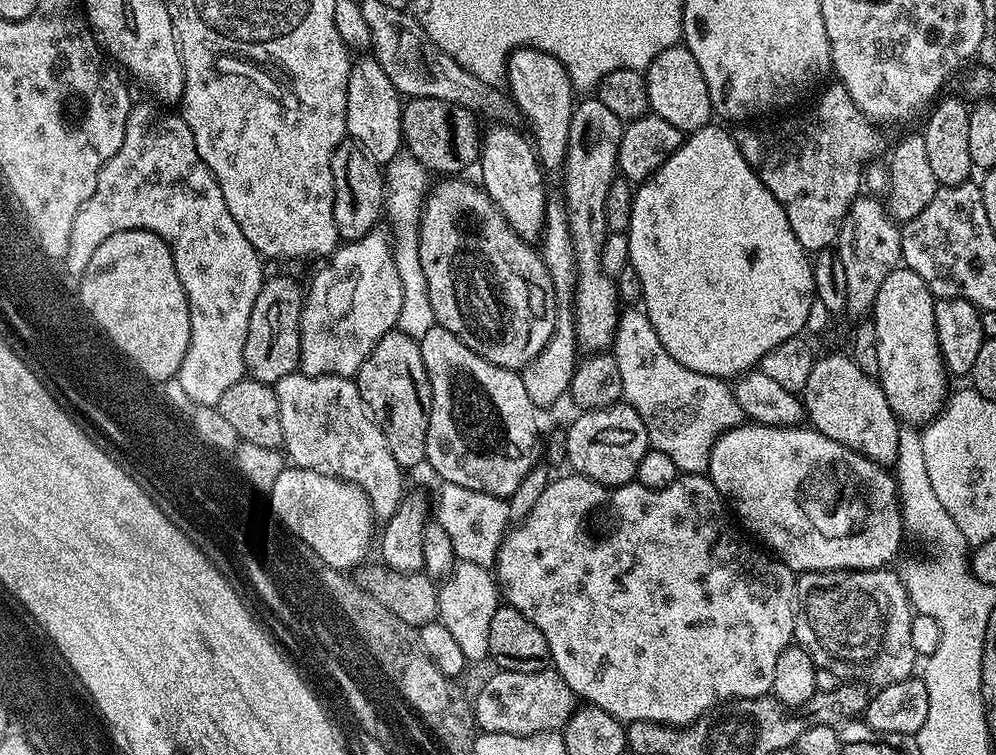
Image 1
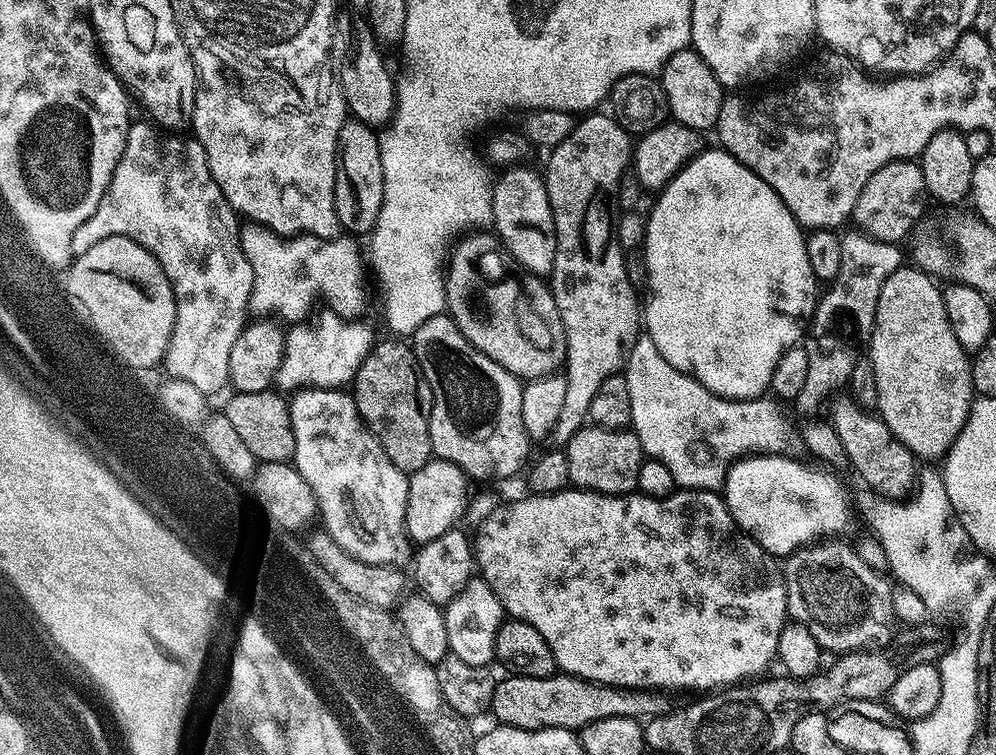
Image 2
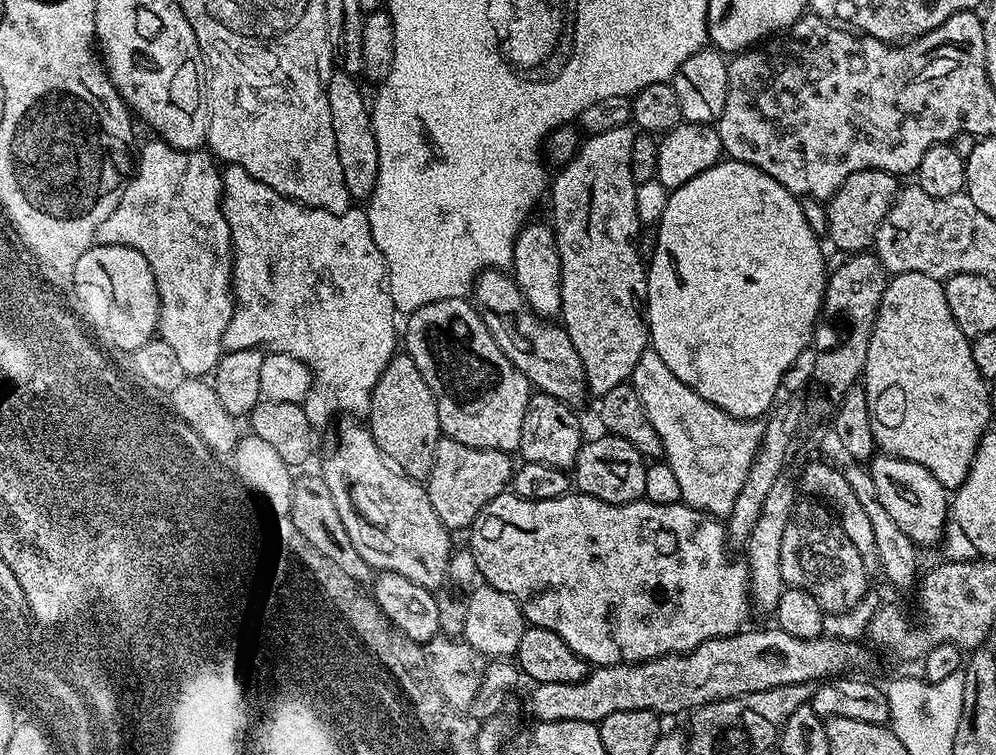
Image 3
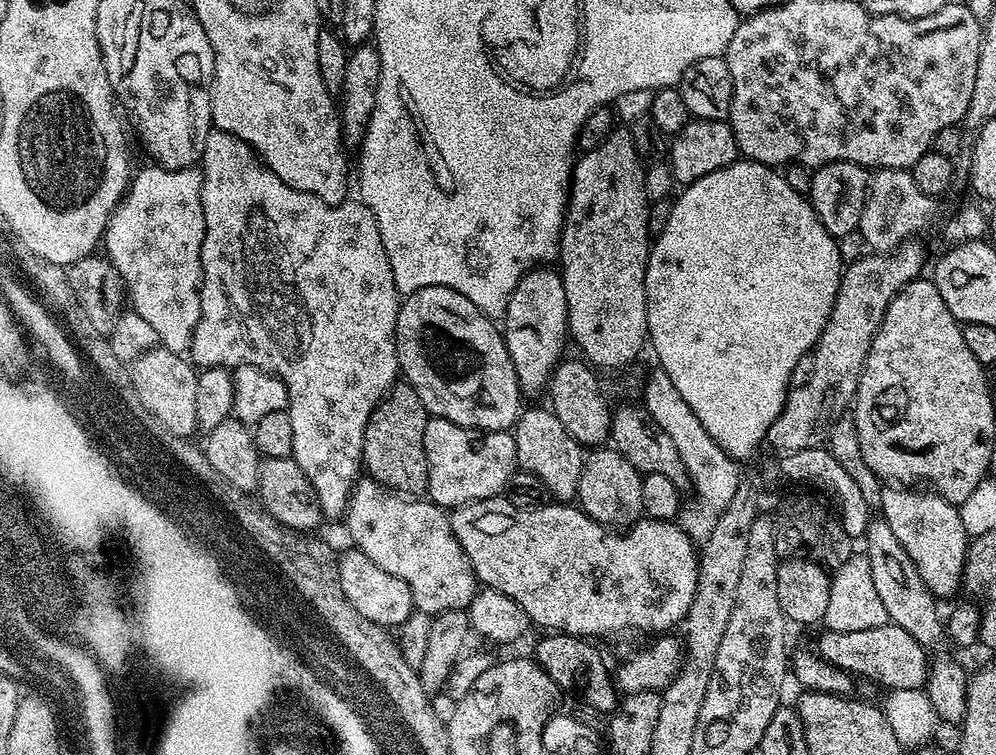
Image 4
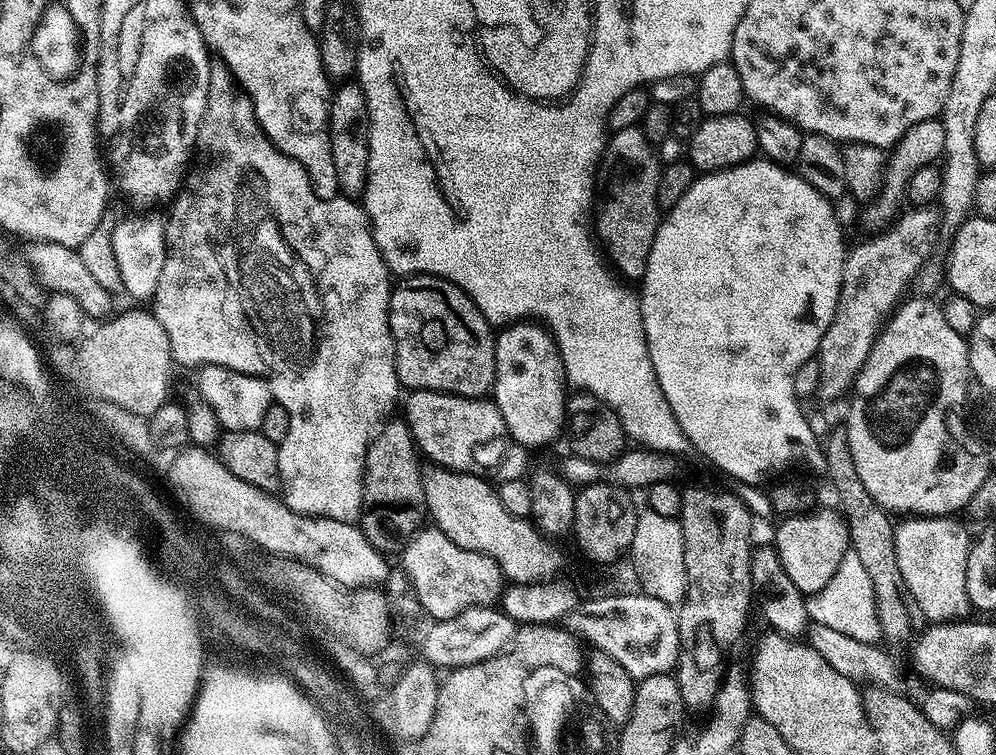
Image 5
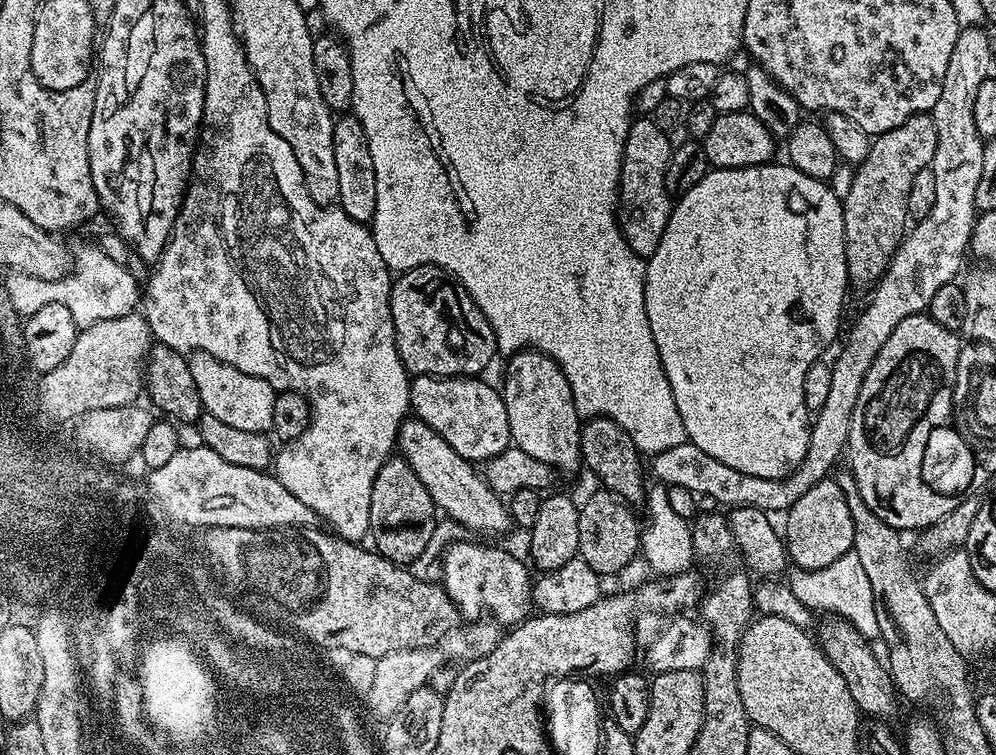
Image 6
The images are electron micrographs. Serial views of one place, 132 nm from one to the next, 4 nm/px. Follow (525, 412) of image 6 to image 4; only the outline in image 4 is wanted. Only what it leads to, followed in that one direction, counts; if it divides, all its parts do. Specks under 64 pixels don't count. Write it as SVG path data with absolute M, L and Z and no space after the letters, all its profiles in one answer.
M555 267L532 268L522 282L518 282L502 317L502 335L510 362L514 362L514 370L518 374L521 393L543 393L553 370L565 355L564 343L570 340L566 290Z

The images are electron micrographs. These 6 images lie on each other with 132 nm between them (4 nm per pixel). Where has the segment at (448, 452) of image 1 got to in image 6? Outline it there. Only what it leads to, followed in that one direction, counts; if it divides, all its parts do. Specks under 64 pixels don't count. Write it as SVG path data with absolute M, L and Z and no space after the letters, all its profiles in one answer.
M423 264L408 272L399 273L392 282L390 310L396 331L396 349L404 369L412 376L479 377L483 373L480 371L492 359L497 359L496 339L490 322L486 322L482 310L478 310L470 294L445 268Z

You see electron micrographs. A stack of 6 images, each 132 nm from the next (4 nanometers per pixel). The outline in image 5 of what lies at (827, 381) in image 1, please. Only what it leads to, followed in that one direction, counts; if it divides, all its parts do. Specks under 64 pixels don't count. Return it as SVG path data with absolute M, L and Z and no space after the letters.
M908 516L895 525L894 554L898 554L898 574L906 581L906 590L914 598L916 611L928 622L956 622L970 612L966 590L966 562L972 549L973 537L952 516Z

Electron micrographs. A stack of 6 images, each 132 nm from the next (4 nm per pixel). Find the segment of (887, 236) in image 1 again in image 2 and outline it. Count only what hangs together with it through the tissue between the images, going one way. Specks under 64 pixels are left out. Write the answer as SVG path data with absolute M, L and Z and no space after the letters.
M859 230L851 231L841 235L842 267L830 282L832 289L819 297L816 314L810 321L810 336L813 336L812 344L807 345L810 367L802 391L794 401L794 408L806 416L804 418L815 417L819 413L816 411L829 403L828 396L835 397L835 392L847 385L854 366L862 359L860 347L872 339L882 282L902 266L896 244L876 240Z

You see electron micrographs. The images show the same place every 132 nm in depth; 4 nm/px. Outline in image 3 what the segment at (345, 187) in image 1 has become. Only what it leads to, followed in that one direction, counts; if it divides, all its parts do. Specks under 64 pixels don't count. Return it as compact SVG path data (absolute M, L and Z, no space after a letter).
M339 70L333 71L334 74L330 75L326 80L326 87L328 90L328 101L330 102L330 122L334 126L334 142L338 146L338 162L342 162L342 178L346 178L346 190L348 191L349 197L356 202L364 202L369 199L376 185L376 179L378 178L378 146L376 145L376 139L374 138L374 130L372 129L372 114L370 111L369 101L366 99L364 101L364 96L360 93L360 88L356 85L357 77L350 72L341 72Z

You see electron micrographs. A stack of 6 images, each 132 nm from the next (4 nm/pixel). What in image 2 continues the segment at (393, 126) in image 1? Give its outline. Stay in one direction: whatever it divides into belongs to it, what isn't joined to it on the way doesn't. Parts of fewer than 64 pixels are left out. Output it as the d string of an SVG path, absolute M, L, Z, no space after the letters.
M350 7L337 11L330 53L334 61L334 72L344 94L347 111L355 119L373 126L387 125L396 109L394 76L388 73L384 56L380 52L383 52L381 45L377 44L363 11Z

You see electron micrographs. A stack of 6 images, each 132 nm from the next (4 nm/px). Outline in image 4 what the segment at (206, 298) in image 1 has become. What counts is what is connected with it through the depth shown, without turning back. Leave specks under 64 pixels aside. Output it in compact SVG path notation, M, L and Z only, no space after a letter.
M151 166L152 168L144 168L140 173L131 177L128 191L124 193L124 199L117 204L111 216L108 218L108 224L104 227L104 235L102 237L102 248L105 248L106 259L109 264L115 268L116 272L121 276L123 285L128 288L132 294L131 311L137 312L146 322L154 326L159 339L162 341L163 347L169 348L170 351L184 354L189 351L192 342L192 331L196 329L196 323L200 320L200 251L202 250L202 242L204 241L204 215L202 214L202 198L200 191L202 190L202 182L204 175L201 174L199 167L179 168L178 170L170 170L169 168L161 168L159 166Z

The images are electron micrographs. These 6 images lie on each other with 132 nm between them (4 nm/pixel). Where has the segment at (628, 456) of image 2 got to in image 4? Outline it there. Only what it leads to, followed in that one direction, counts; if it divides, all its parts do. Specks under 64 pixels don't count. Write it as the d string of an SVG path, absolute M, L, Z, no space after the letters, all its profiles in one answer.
M596 446L585 455L576 500L588 517L597 520L605 528L627 530L644 516L643 481L642 473L629 462L622 452L617 452L611 446Z

